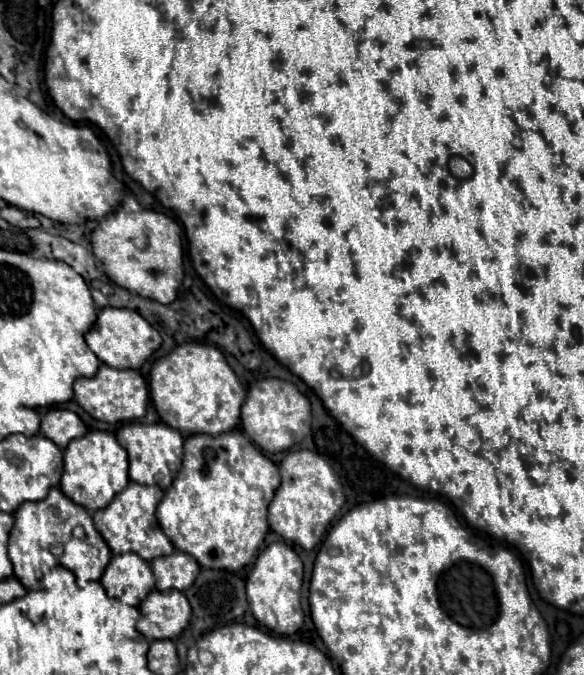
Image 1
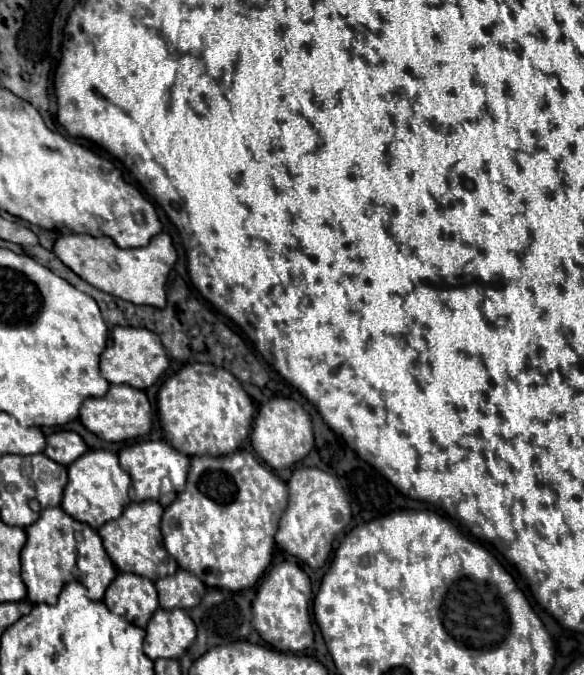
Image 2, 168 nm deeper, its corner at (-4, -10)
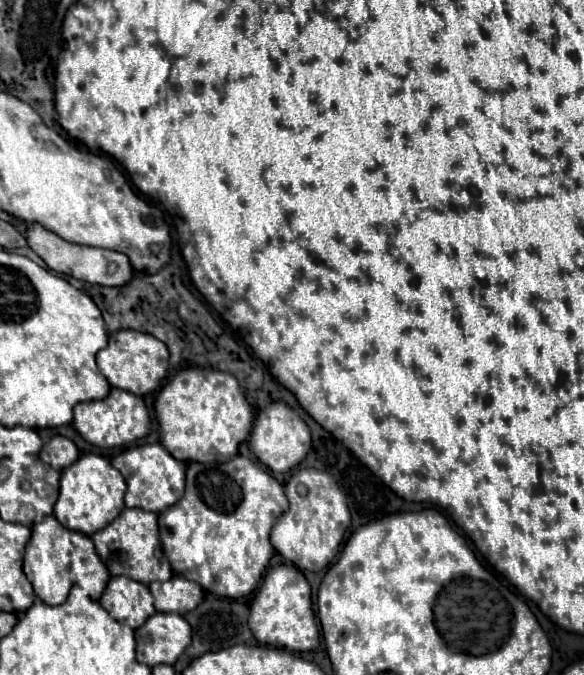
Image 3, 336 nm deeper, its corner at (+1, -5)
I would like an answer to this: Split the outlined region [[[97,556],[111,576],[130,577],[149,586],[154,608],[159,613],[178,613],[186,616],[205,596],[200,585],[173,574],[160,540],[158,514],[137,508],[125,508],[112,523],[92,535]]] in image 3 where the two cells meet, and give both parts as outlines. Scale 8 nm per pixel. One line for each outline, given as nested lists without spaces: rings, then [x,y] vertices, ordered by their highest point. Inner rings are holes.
[[[125,508],[120,513],[119,517],[116,517],[112,523],[109,523],[107,527],[104,527],[101,531],[97,531],[92,535],[93,545],[97,556],[105,565],[105,569],[108,569],[108,573],[111,576],[124,576],[130,577],[133,581],[144,583],[144,585],[151,585],[156,581],[168,581],[173,576],[172,569],[168,558],[165,555],[162,542],[160,540],[158,514],[149,513],[143,511],[143,509],[137,508]]]
[[[176,574],[168,581],[152,583],[149,589],[157,612],[178,613],[182,616],[195,609],[206,594],[200,585]]]

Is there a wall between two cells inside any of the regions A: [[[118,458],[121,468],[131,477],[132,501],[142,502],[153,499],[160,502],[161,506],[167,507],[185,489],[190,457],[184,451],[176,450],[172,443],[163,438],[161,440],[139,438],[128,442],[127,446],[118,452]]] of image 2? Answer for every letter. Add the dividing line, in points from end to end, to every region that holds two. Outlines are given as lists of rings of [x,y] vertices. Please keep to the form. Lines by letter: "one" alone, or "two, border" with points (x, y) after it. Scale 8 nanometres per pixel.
A: one

